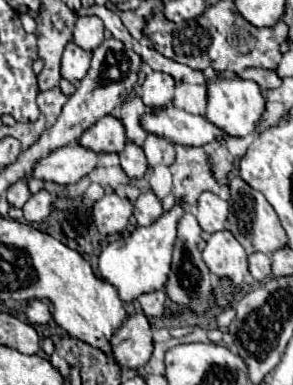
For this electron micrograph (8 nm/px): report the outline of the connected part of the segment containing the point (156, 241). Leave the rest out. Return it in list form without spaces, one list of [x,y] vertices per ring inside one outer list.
[[[179,199],[155,223],[147,227],[137,227],[127,237],[117,239],[103,249],[103,253],[99,255],[99,275],[117,287],[119,297],[123,301],[135,301],[141,293],[149,293],[165,287],[171,265],[171,251],[177,235],[177,223],[183,217],[183,213],[185,209]]]

